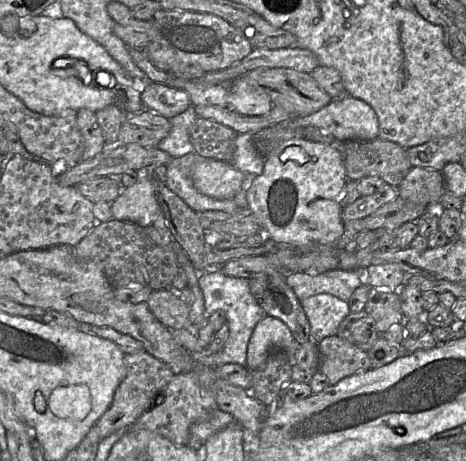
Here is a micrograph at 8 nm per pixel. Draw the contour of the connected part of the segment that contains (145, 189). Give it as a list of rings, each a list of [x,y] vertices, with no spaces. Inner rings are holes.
[[[148,169],[137,171],[135,184],[121,190],[111,203],[112,218],[141,226],[150,226],[159,212],[153,180]]]

